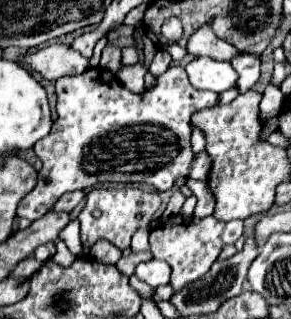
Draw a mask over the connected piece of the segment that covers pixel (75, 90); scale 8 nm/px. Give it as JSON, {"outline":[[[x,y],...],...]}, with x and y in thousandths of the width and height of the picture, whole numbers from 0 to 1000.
{"outline":[[[591,204],[570,229],[536,241],[536,260],[495,292],[440,285],[371,216],[309,210],[289,229],[206,241],[192,254],[192,298],[199,323],[179,411],[117,455],[117,480],[144,505],[131,574],[62,643],[62,680],[89,680],[103,693],[165,668],[227,599],[309,592],[316,580],[357,567],[509,574],[543,599],[584,599],[612,555],[646,561],[674,492],[653,461],[653,367],[687,342],[735,335],[749,317],[742,292],[674,285],[646,260],[639,223],[619,204]]]}

